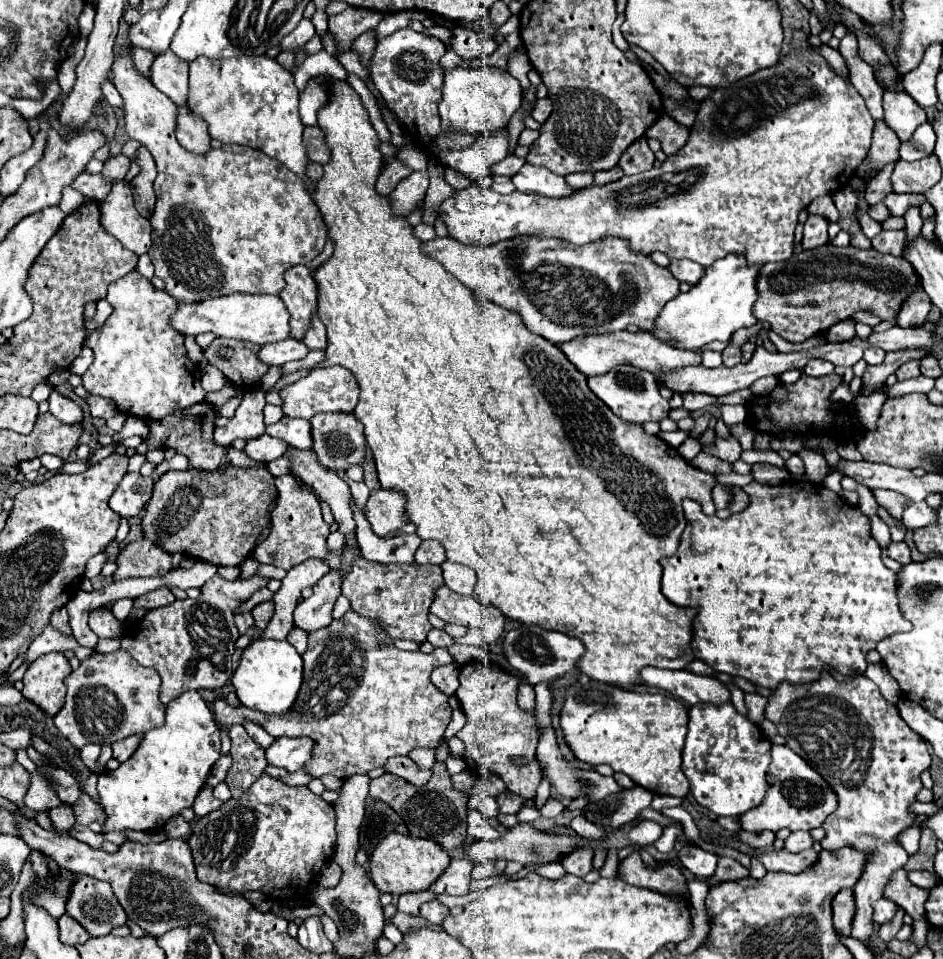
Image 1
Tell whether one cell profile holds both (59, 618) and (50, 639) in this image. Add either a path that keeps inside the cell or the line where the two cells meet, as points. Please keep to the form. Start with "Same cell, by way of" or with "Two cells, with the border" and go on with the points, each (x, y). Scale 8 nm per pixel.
Two cells, with the border (50, 623), (57, 630), (59, 630), (59, 632), (63, 632), (63, 634), (72, 635)

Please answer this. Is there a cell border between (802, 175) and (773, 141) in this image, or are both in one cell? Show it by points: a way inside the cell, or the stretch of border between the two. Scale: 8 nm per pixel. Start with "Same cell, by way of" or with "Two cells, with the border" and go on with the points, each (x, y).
Same cell, by way of (788, 155)

